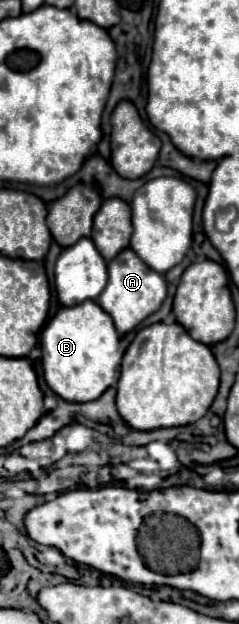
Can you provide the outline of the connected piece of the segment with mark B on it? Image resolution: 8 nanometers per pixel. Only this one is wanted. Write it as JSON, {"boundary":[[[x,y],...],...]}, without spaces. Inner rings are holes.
{"boundary":[[[97,301],[61,307],[41,333],[41,353],[45,381],[65,401],[85,403],[101,397],[113,385],[121,367],[119,333]]]}

